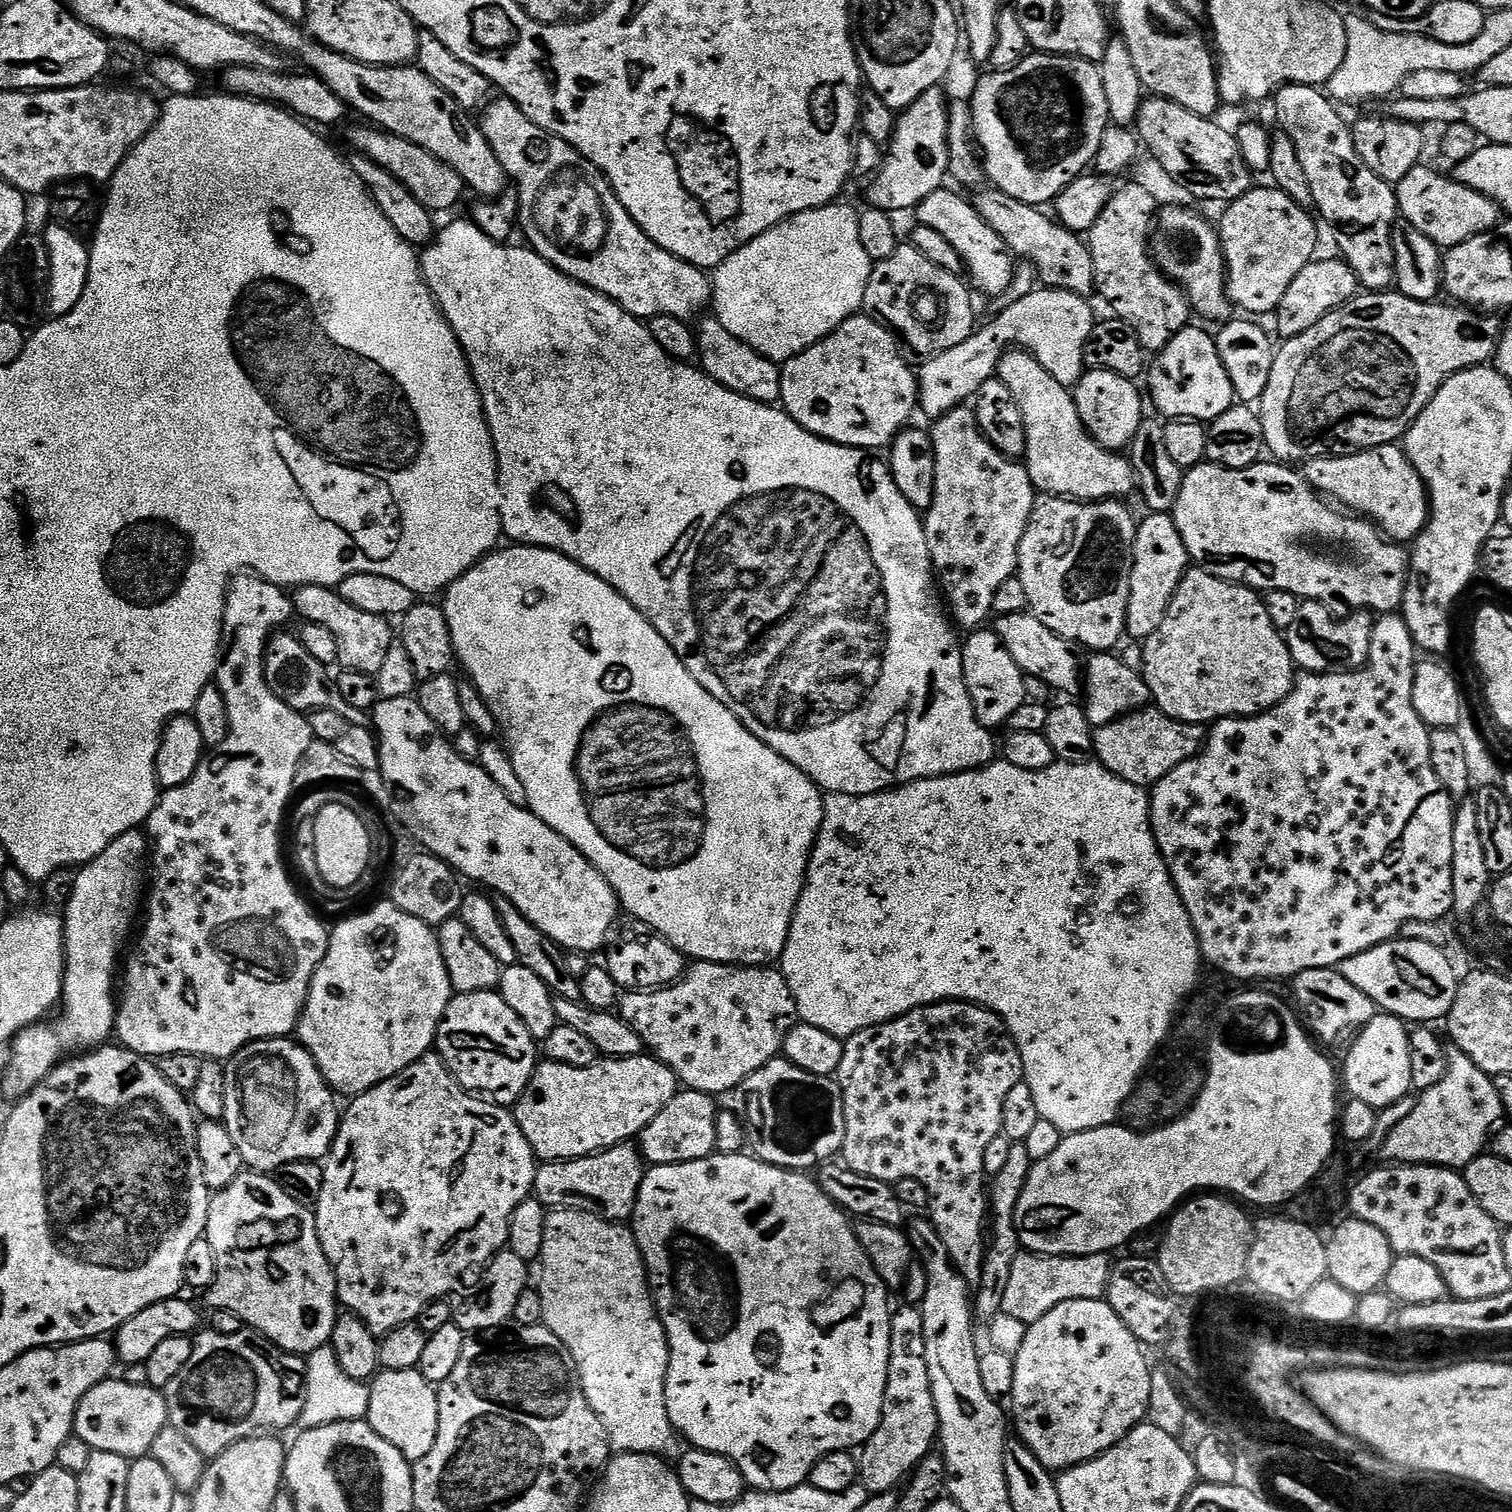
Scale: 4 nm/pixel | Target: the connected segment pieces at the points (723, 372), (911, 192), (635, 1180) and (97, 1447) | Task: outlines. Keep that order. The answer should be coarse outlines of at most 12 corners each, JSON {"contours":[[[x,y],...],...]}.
{"contours":[[[714,318],[695,325],[698,364],[723,388],[779,405],[781,365]],[[943,87],[899,113],[868,188],[883,212],[914,210],[949,179]],[[635,1143],[541,1163],[549,1210],[600,1204],[631,1221],[646,1161]],[[109,1378],[82,1398],[74,1432],[131,1462],[169,1427],[161,1389]]]}

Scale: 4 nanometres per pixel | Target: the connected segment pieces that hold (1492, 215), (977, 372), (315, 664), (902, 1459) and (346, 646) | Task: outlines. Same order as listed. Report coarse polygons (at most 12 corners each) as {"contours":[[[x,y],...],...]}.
{"contours":[[[1417,166],[1395,185],[1399,215],[1447,250],[1490,232],[1502,209]],[[1037,287],[918,368],[918,408],[967,405],[1013,346],[1084,375],[1089,301]],[[277,630],[264,651],[266,686],[305,714],[338,710],[369,727],[346,706],[326,665],[299,635]],[[919,1307],[892,1313],[878,1430],[858,1456],[872,1494],[899,1489],[940,1431]],[[303,584],[301,621],[326,626],[338,664],[376,675],[394,642],[389,617],[350,606],[336,588]]]}

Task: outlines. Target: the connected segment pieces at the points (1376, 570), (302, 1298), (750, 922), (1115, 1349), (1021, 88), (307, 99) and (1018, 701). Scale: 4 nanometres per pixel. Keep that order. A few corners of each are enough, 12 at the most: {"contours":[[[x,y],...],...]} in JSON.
{"contours":[[[1295,467],[1185,471],[1189,561],[1395,613],[1409,549]],[[241,1171],[209,1199],[213,1309],[283,1352],[331,1341],[309,1205]],[[605,580],[443,593],[527,808],[685,957],[775,965],[825,793]],[[1107,1299],[1014,1357],[1015,1435],[1050,1470],[1148,1415],[1153,1369]],[[1029,54],[970,95],[995,191],[1051,205],[1110,126],[1099,63]],[[225,68],[223,91],[313,125],[349,115],[319,76]],[[994,630],[963,641],[976,720],[1007,725],[1026,699],[1024,671]]]}

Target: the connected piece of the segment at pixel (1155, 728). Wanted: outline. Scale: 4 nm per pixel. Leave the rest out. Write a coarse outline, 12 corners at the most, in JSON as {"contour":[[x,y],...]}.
{"contour":[[1149,706],[1095,729],[1094,756],[1148,790],[1209,729]]}

